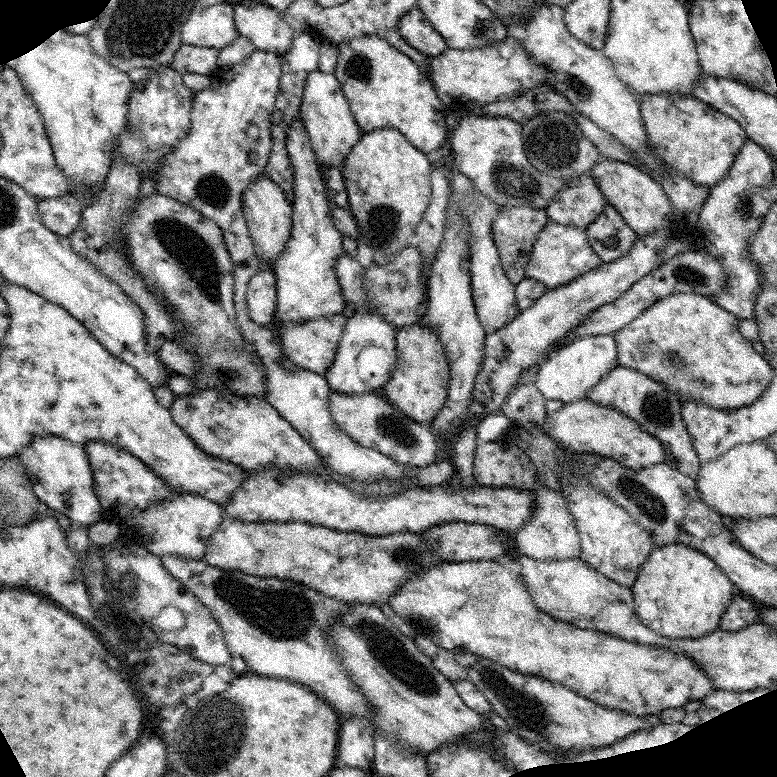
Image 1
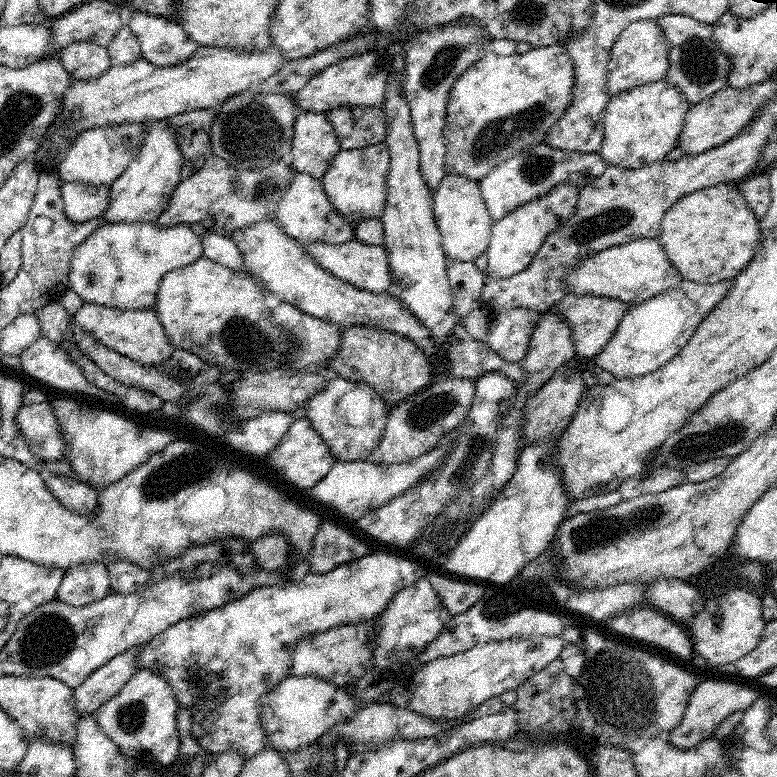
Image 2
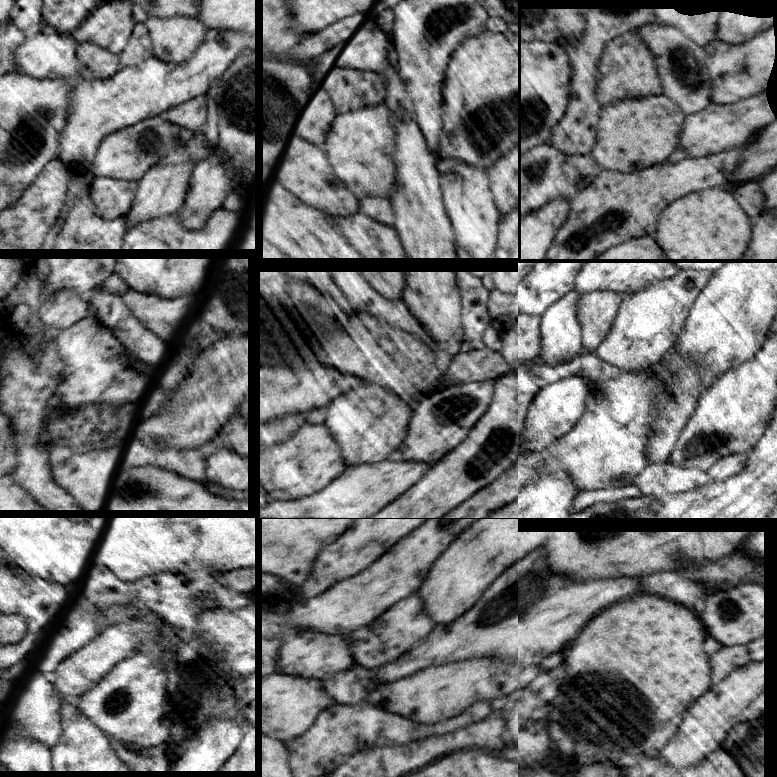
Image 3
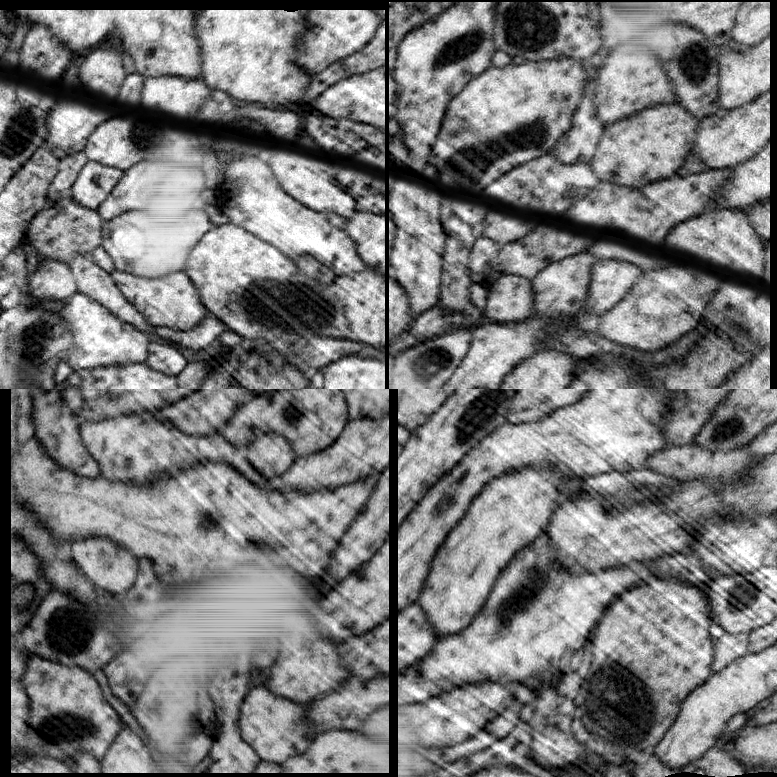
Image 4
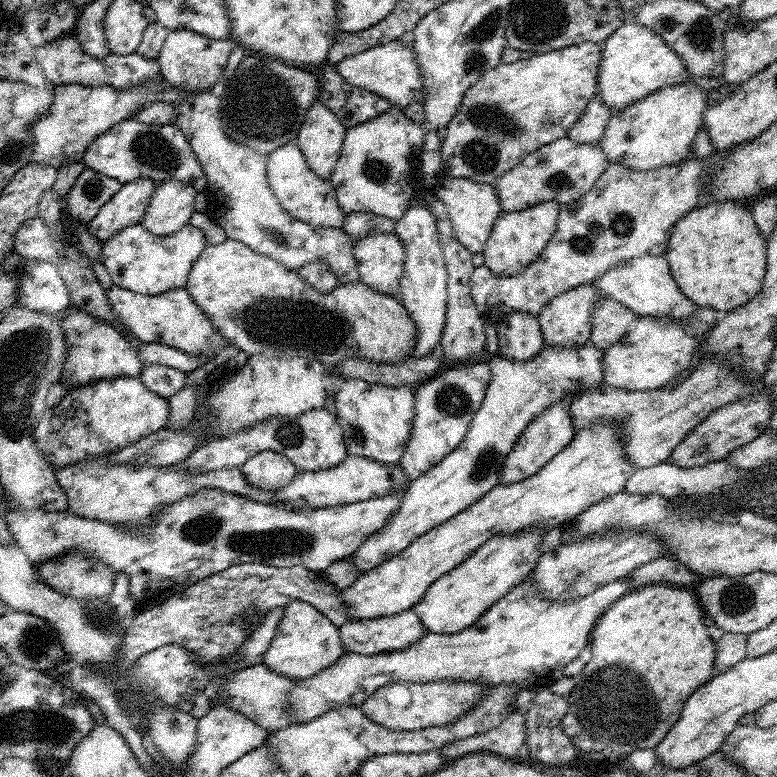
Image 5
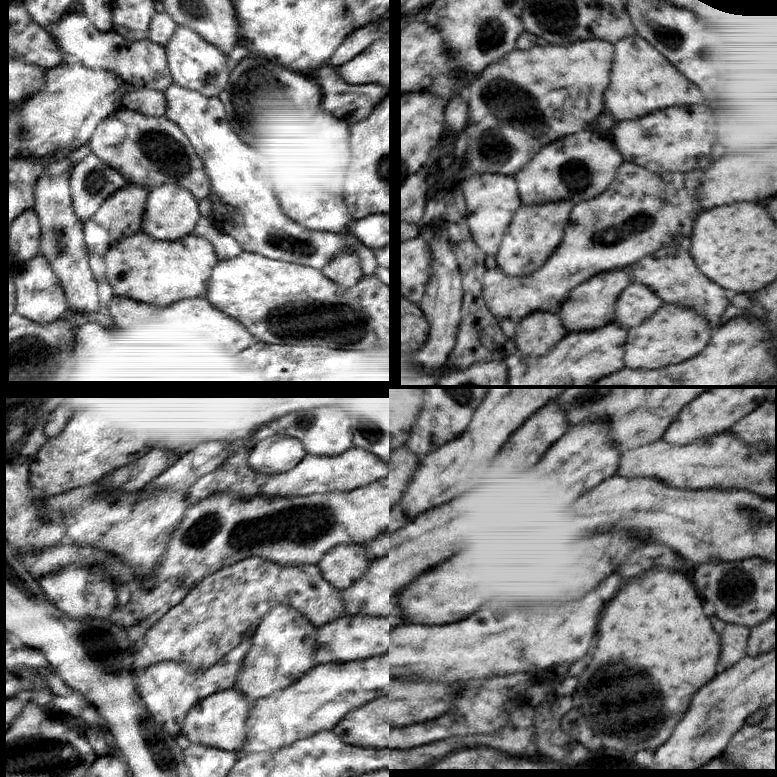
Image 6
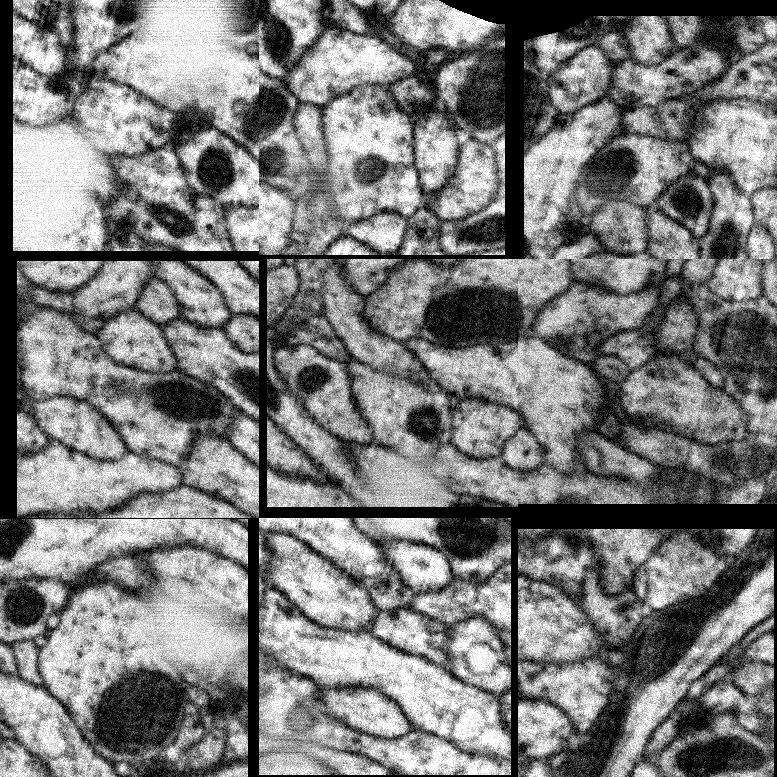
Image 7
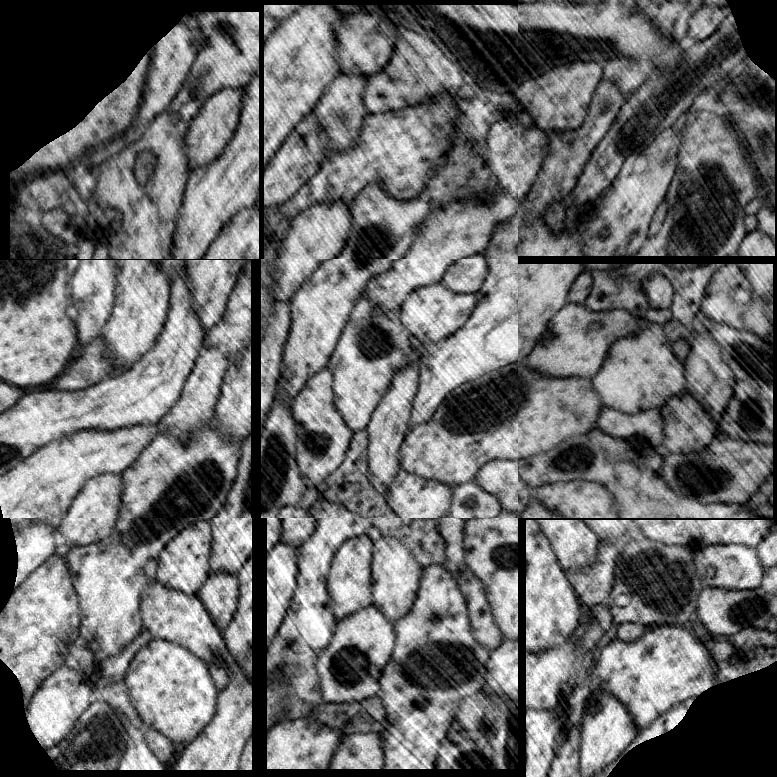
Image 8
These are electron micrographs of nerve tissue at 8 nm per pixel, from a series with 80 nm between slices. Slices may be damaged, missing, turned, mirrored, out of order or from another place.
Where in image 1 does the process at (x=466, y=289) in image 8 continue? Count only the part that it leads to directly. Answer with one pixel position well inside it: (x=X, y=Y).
(x=260, y=296)

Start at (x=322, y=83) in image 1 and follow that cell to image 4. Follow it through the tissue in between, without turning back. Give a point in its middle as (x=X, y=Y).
(x=173, y=301)

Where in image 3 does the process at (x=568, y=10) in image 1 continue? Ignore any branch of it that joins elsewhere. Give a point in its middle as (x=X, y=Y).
(x=179, y=40)

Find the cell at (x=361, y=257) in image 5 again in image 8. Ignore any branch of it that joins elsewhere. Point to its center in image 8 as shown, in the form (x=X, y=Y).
(x=415, y=501)

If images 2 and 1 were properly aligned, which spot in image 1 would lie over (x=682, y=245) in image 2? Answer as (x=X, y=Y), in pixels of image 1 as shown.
(x=660, y=578)

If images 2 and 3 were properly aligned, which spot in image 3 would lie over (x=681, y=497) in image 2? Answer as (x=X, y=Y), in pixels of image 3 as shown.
(x=695, y=495)

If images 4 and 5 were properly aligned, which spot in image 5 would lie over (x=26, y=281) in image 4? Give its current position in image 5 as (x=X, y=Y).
(x=17, y=293)

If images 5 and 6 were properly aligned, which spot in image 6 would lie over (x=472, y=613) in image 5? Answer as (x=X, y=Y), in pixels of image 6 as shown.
(x=470, y=606)

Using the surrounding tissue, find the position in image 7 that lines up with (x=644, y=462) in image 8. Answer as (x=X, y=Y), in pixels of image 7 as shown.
(x=567, y=216)

